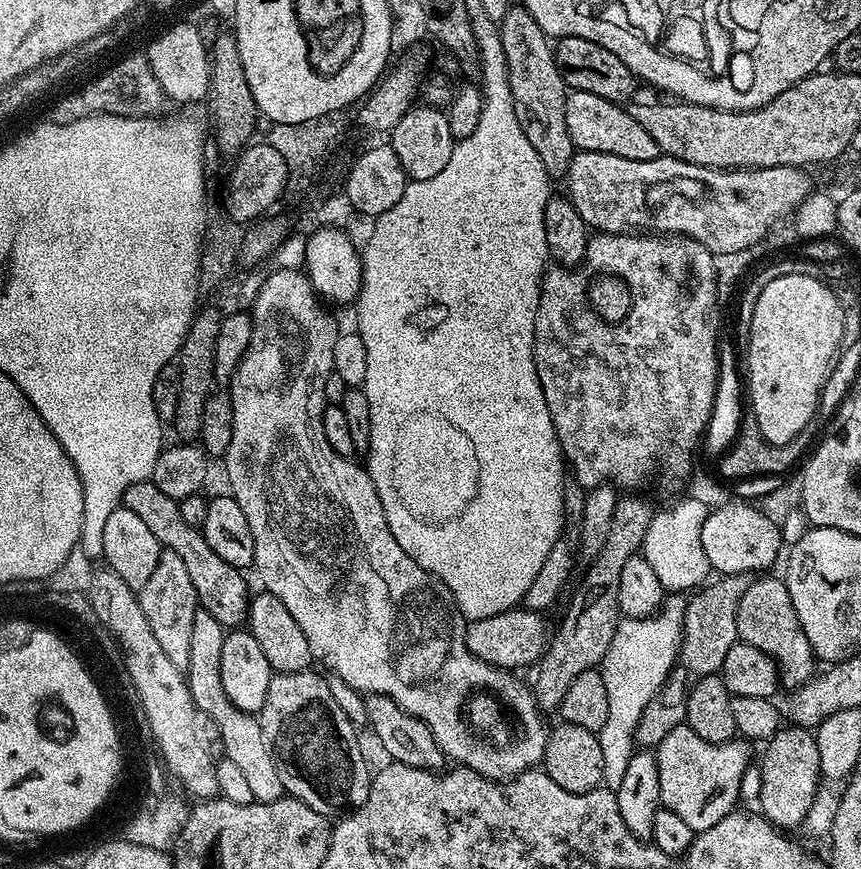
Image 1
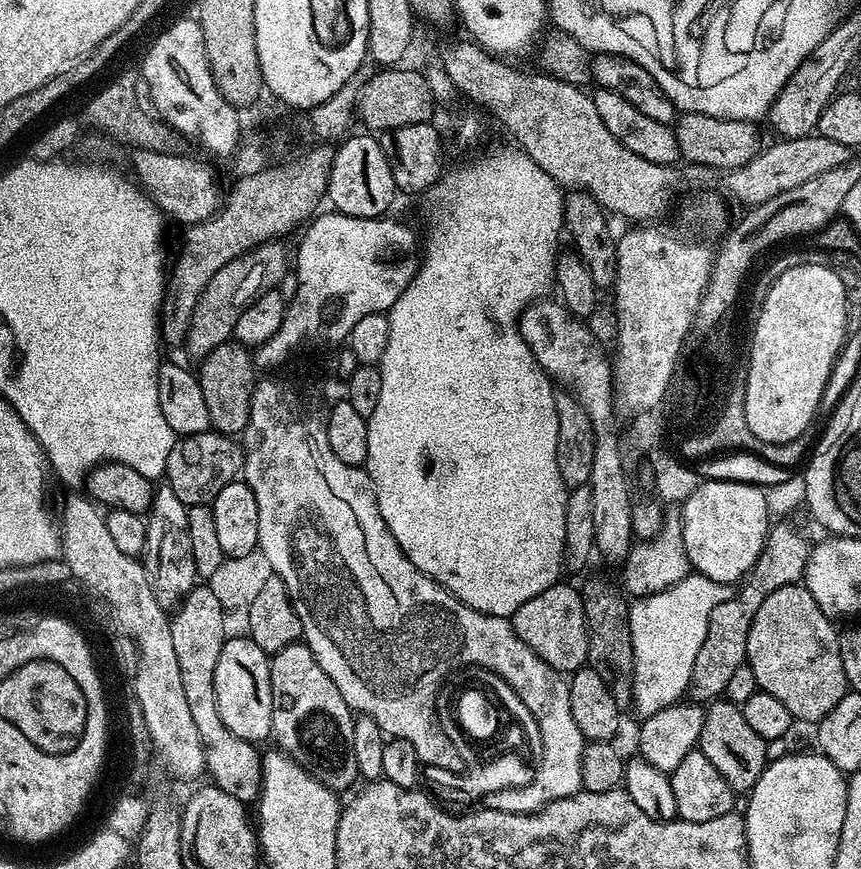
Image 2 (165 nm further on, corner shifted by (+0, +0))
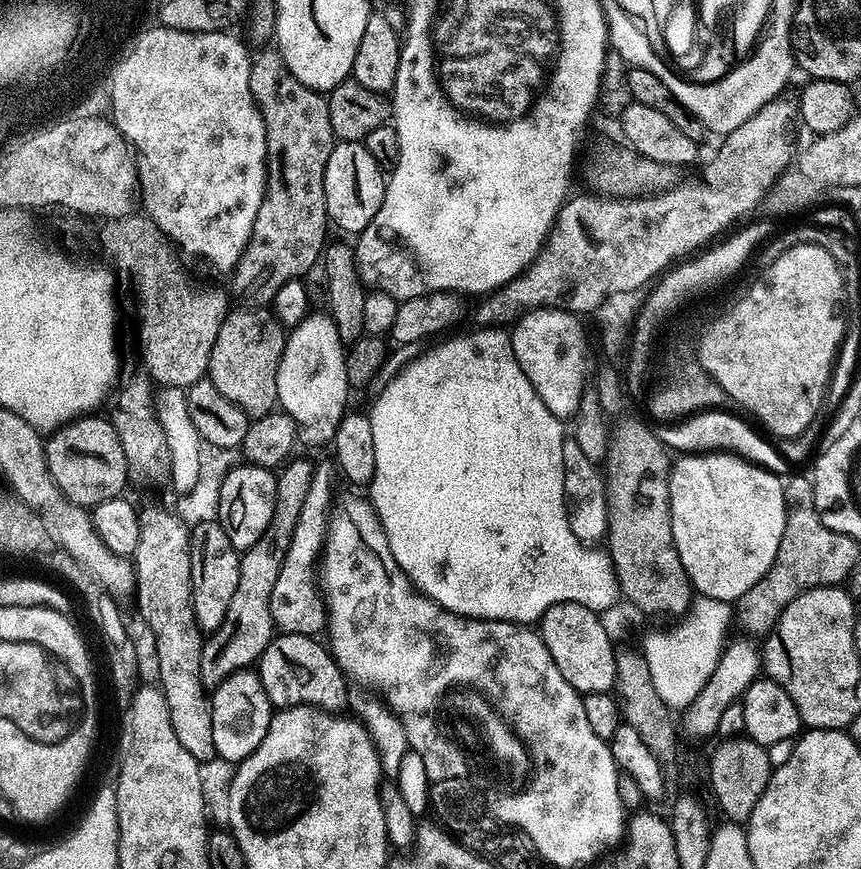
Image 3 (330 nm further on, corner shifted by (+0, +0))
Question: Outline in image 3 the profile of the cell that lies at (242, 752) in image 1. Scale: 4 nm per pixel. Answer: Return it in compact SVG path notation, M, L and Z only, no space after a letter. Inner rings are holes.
M150 508L140 512L140 523L140 541L134 557L136 570L134 598L140 602L140 614L148 623L153 638L156 639L156 672L160 675L158 687L164 693L166 706L170 710L170 726L174 726L174 734L178 734L178 742L182 742L182 747L195 760L215 761L217 754L214 750L212 706L209 693L200 677L200 663L206 636L198 626L192 605L192 579L190 578L190 554L188 553L190 532L179 518L167 520L162 513Z

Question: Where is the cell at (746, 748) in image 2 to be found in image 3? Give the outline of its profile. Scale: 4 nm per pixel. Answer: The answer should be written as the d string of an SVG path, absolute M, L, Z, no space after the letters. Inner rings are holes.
M739 734L733 740L724 740L712 752L708 760L708 780L712 783L712 796L724 811L723 819L728 822L746 822L758 806L758 798L766 790L774 771L774 760L765 745Z

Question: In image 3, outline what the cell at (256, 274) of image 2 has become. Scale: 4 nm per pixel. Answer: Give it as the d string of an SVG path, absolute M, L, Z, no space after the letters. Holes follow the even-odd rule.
M279 51L264 52L258 55L252 61L252 69L250 70L250 94L256 100L256 105L262 116L262 122L266 126L266 154L268 155L268 182L264 185L264 197L262 198L262 206L258 206L258 214L254 218L254 226L250 238L246 242L244 252L240 255L240 261L236 264L234 271L231 273L232 284L238 291L244 292L244 296L248 299L247 303L252 306L268 306L271 305L274 294L278 294L278 290L282 290L282 286L286 286L286 282L291 280L299 280L307 277L307 272L312 267L319 265L322 260L322 253L326 247L326 241L329 239L328 228L330 229L330 221L328 219L328 211L326 210L326 190L324 189L324 179L326 178L326 162L330 162L330 154L332 147L338 143L335 134L330 126L330 110L328 109L327 95L315 92L313 88L307 88L302 82L298 82L298 78L294 78L294 74L290 74L290 70L286 66L286 62L280 57Z

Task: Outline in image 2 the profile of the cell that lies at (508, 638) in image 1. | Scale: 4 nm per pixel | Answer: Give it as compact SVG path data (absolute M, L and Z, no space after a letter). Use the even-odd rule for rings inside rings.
M557 582L542 594L530 598L512 617L512 628L546 662L551 668L561 674L577 672L588 663L588 626L583 610L583 598L579 587L571 588L565 582Z

